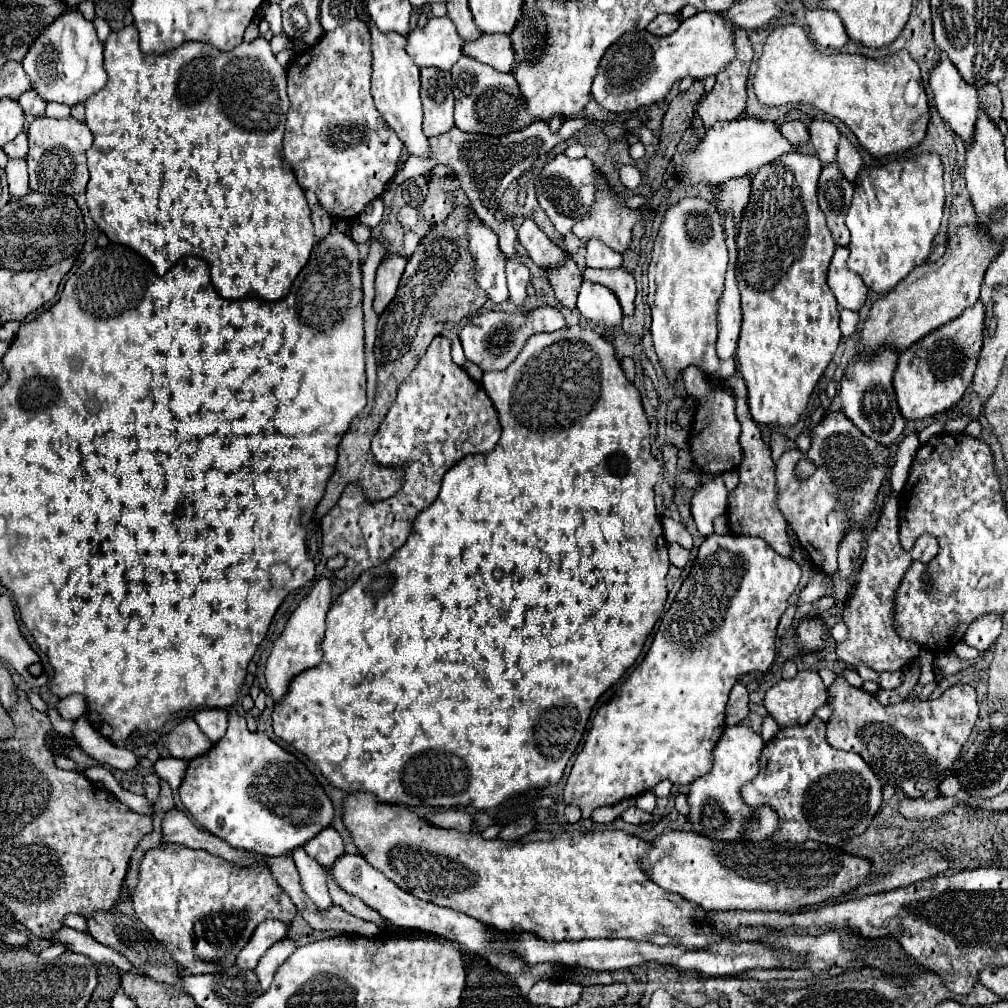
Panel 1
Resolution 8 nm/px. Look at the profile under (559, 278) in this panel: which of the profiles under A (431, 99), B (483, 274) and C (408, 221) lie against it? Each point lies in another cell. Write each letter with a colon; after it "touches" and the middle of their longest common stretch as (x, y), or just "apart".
A: apart
B: apart
C: apart

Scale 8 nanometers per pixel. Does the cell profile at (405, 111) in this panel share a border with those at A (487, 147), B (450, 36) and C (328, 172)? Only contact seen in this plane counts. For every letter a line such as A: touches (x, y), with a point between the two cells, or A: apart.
A: touches (421, 156)
B: touches (410, 55)
C: touches (372, 94)

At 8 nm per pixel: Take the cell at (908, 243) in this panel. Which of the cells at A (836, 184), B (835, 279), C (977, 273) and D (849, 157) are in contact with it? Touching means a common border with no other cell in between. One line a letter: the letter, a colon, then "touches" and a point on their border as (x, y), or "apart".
A: touches (846, 214)
B: touches (855, 271)
C: touches (902, 279)
D: touches (857, 173)

